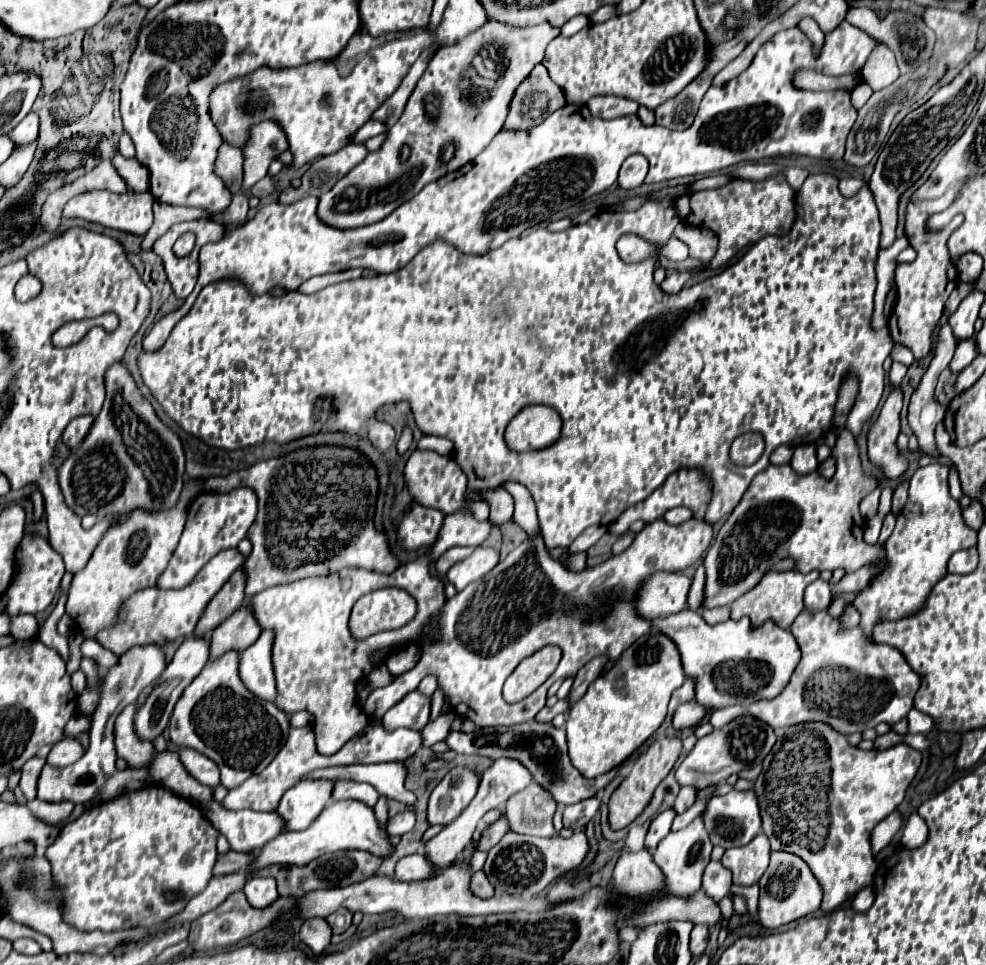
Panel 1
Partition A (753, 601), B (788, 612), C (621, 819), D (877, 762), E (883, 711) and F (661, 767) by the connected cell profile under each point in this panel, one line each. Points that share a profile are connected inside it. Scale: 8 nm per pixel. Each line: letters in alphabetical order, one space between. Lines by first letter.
A B
C F
D
E

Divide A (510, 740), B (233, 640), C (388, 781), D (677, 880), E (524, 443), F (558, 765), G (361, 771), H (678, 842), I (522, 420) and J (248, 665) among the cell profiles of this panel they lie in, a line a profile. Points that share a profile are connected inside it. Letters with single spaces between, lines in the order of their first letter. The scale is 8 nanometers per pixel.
A F
B
C G
D H
E I
J

